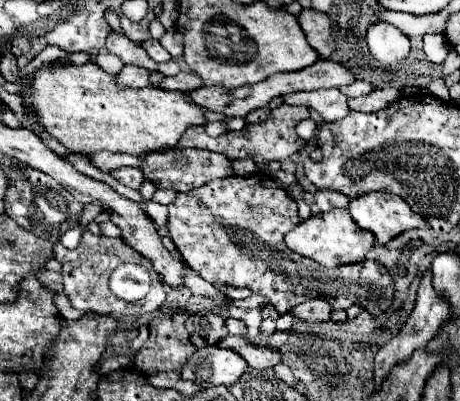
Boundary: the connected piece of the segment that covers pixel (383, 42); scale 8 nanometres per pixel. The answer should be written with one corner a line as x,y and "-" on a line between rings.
377,22
367,30
369,52
383,64
401,62
409,54
409,38
387,22

